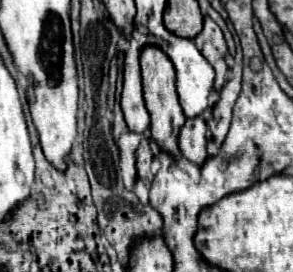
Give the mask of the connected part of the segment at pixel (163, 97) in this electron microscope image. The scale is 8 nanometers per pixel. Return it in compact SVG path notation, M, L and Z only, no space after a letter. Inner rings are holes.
M146 45L140 53L140 67L142 67L142 85L144 85L144 99L146 99L146 109L150 113L152 125L150 125L150 135L158 141L158 145L172 153L176 159L180 157L180 149L178 149L178 131L184 125L186 117L182 113L182 107L178 103L178 95L176 95L176 71L172 61L166 57L166 53L162 49L158 49L156 45Z

